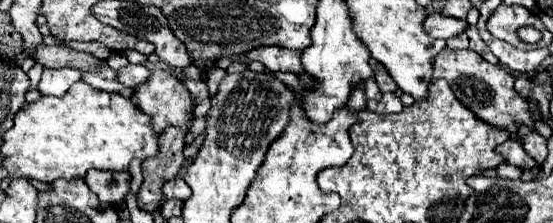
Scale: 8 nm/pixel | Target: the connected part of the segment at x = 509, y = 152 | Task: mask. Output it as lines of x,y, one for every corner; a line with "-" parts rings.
508,139
504,145
500,145
500,155
504,157
506,163
510,163
510,165
514,165
514,167
520,167
522,171
524,171
524,169
530,171
530,169
536,167
534,159
526,155
526,151
522,149
522,145
520,145
518,141

